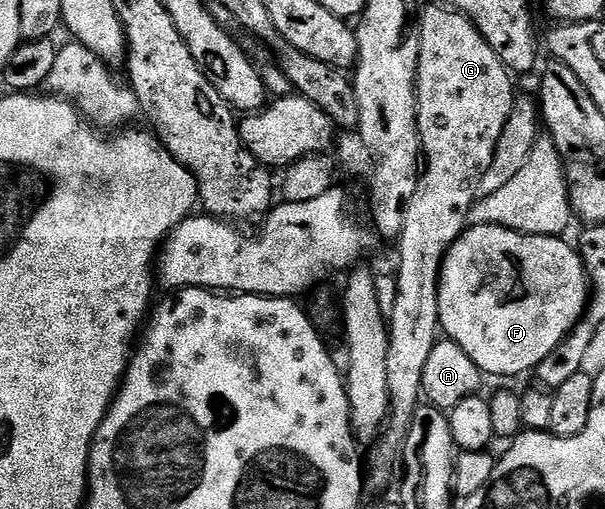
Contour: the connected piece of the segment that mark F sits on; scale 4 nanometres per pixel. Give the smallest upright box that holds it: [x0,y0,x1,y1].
[439,224,589,377]

